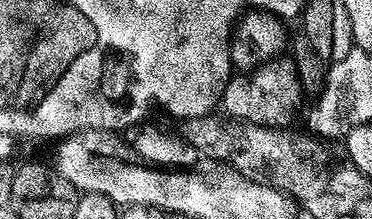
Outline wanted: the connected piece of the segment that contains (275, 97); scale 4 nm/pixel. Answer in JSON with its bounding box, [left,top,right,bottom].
[222,54,302,128]

